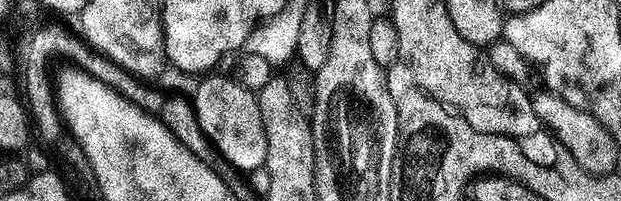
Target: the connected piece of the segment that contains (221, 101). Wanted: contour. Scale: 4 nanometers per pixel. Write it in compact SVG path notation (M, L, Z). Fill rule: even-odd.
M216 72L205 78L208 79L197 88L194 97L198 124L202 124L206 136L216 145L217 152L237 170L249 172L263 166L268 159L268 140L259 97L235 77L223 78L220 72Z

